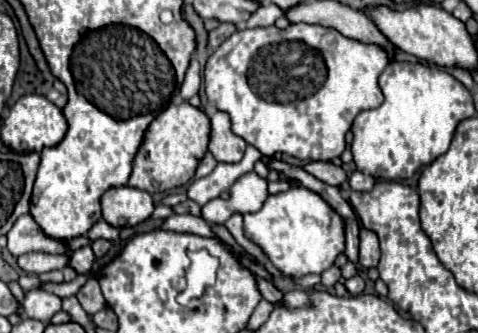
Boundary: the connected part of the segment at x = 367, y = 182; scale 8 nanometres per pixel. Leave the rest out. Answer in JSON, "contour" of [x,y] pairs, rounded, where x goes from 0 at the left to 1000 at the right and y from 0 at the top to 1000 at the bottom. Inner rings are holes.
{"contour":[[[745,511],[745,517],[732,529],[732,541],[728,541],[728,547],[732,547],[732,565],[736,565],[736,571],[766,577],[766,571],[774,571],[774,565],[782,559],[782,547],[787,547],[787,541],[782,541],[778,529],[757,523],[757,517],[749,517],[749,511]]]}

